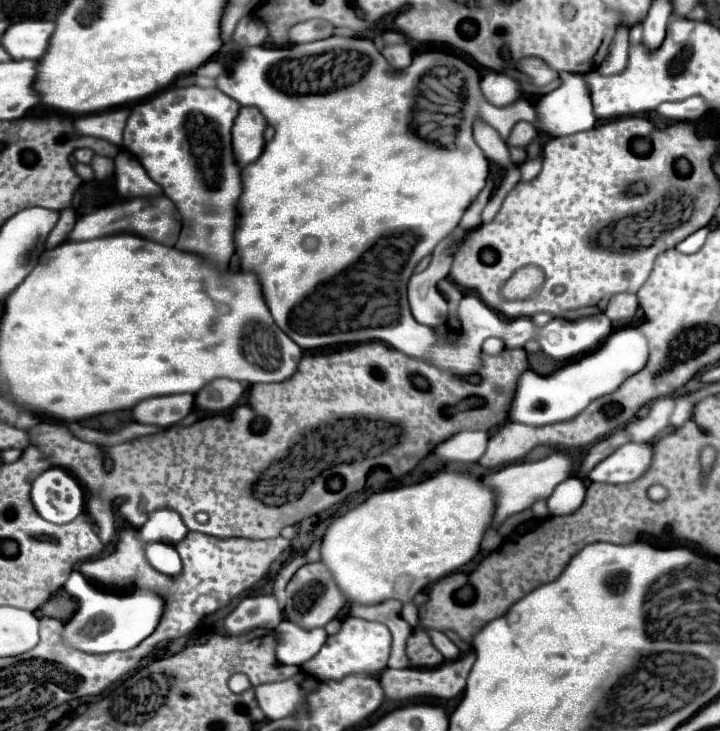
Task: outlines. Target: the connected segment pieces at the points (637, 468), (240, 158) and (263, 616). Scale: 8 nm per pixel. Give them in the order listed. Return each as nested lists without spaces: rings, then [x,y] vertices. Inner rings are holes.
[[[633,442],[623,444],[619,450],[615,450],[611,456],[607,456],[591,470],[589,480],[607,484],[633,482],[649,468],[651,456],[653,456],[651,444],[633,444]]]
[[[241,108],[233,124],[233,156],[239,168],[255,162],[263,150],[265,118],[257,108]]]
[[[247,596],[231,614],[227,614],[225,632],[237,636],[255,628],[275,628],[279,622],[281,608],[273,596]]]

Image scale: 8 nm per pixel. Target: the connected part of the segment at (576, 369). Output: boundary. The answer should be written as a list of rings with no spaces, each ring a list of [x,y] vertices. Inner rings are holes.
[[[635,328],[617,330],[603,342],[599,350],[565,364],[563,368],[559,368],[549,376],[539,376],[531,370],[525,370],[517,380],[513,402],[509,404],[507,416],[513,422],[529,426],[545,426],[575,418],[581,410],[587,408],[591,400],[615,392],[625,378],[639,372],[645,366],[647,356],[649,356],[647,340],[639,330]]]

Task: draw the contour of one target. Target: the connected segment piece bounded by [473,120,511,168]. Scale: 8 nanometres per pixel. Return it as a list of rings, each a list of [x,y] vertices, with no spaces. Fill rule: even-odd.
[[[475,120],[473,134],[475,134],[475,142],[485,152],[485,156],[487,156],[487,160],[491,164],[495,164],[499,168],[511,166],[507,144],[505,144],[505,140],[499,136],[499,132],[495,128],[491,128],[489,124],[481,124],[481,120]]]

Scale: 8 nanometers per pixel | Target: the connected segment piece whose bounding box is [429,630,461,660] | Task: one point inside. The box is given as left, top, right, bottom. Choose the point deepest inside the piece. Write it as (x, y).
(442, 643)

